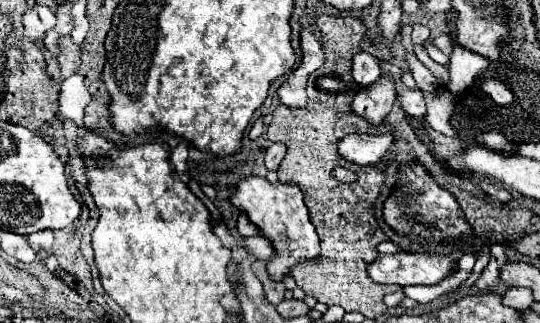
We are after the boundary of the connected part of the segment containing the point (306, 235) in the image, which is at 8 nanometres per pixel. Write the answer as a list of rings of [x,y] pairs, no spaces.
[[[245,176],[237,182],[235,192],[231,194],[231,204],[243,210],[253,224],[263,230],[263,236],[273,240],[275,258],[267,262],[267,272],[273,280],[281,280],[289,274],[289,268],[299,260],[309,260],[319,256],[319,238],[315,226],[309,220],[307,206],[303,202],[303,194],[295,182],[269,182],[267,178]]]

